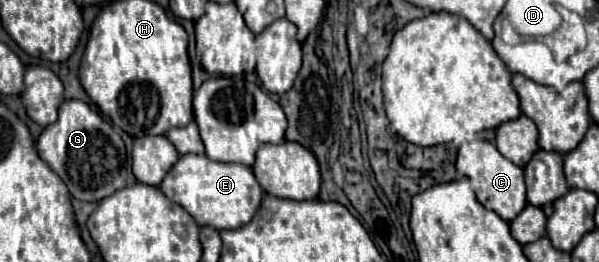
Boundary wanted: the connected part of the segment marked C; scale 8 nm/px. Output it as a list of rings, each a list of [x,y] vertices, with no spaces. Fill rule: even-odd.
[[[496,138],[494,141],[474,140],[474,142],[462,144],[458,150],[456,170],[470,180],[478,202],[484,208],[496,212],[502,220],[510,222],[524,210],[524,206],[526,206],[524,170],[498,152]]]

